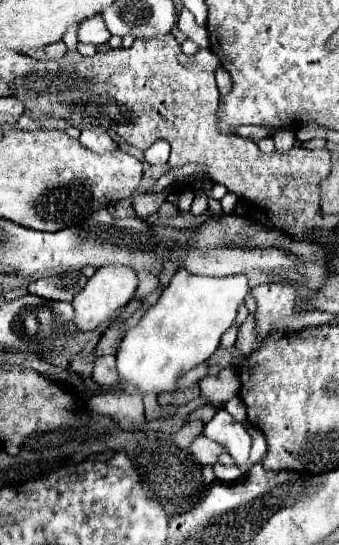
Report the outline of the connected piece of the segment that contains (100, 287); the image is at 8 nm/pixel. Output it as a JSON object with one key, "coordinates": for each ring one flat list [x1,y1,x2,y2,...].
{"coordinates":[[99,268,95,272,95,276,91,276,87,280,87,286,75,296,75,300,71,302,75,308,75,328,79,332,91,332,95,330,99,324,109,322,117,316,119,310,123,310,127,306,127,302,133,298,137,288,137,274,131,268]]}

